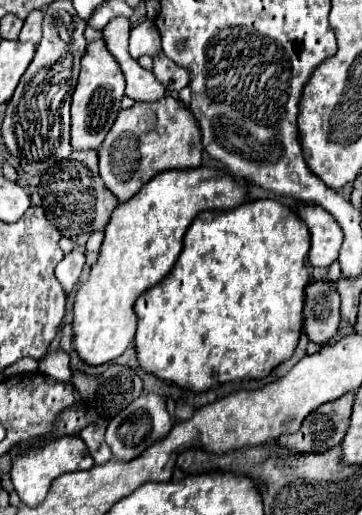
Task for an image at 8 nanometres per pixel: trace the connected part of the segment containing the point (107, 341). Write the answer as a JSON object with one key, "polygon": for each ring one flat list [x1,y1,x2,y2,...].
{"polygon":[[197,167,197,169,171,169,155,175,147,185,141,187,127,203,119,203,117,209,111,213,109,225,105,227,105,239,101,245,101,253,97,263,91,269,89,281,81,285,75,293,75,319,73,319,73,347,85,363,101,365,117,359,123,351,133,345,133,335,137,329,137,315,135,315,135,301,141,293,149,291,155,283,161,283,163,277,169,275,171,267,175,265,181,249,183,249,183,235,191,221,207,209,235,209,249,199,249,181,237,179,235,175,221,173,215,167]]}

